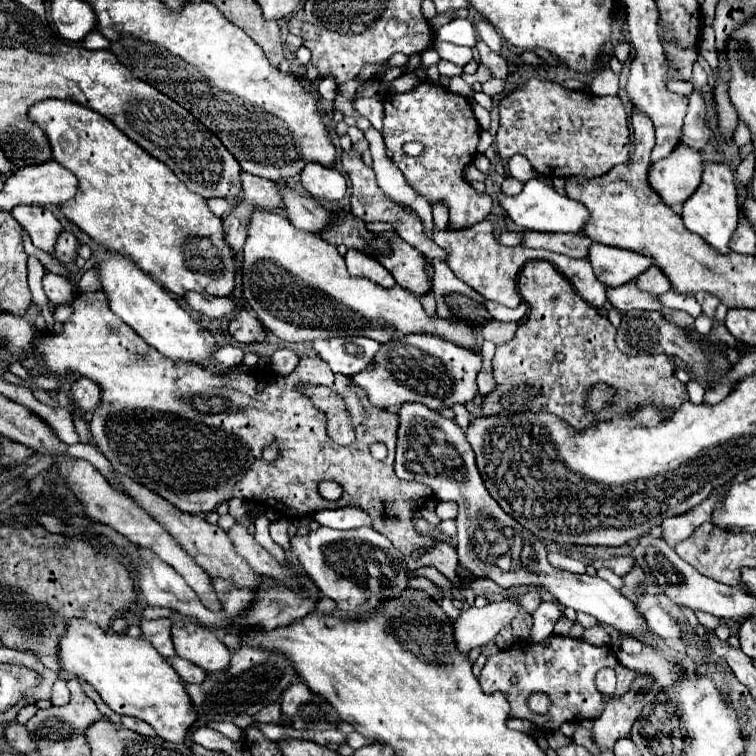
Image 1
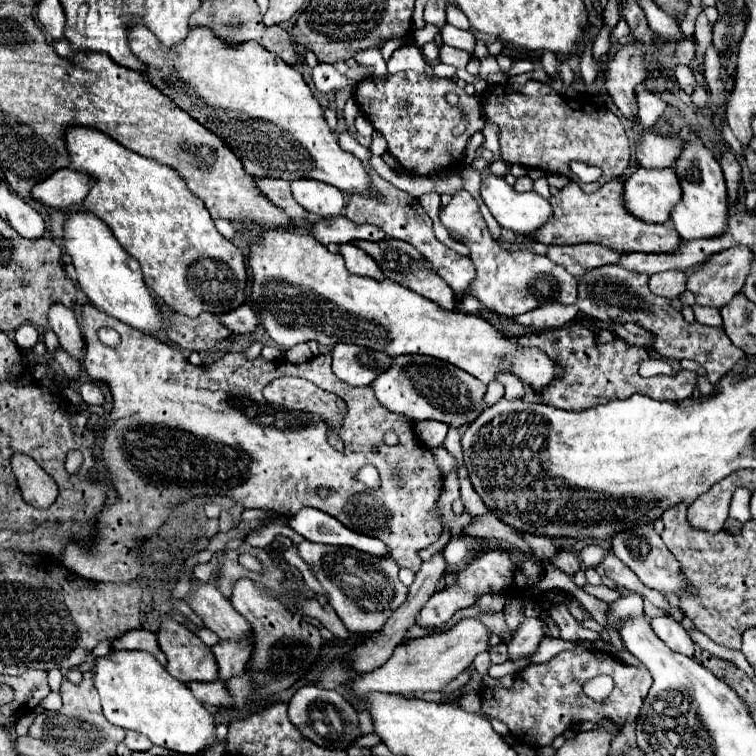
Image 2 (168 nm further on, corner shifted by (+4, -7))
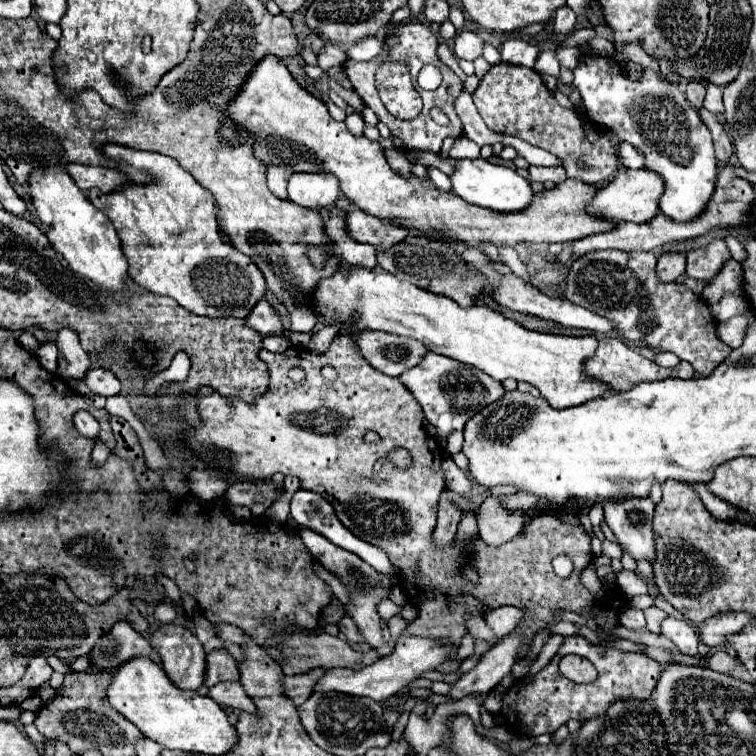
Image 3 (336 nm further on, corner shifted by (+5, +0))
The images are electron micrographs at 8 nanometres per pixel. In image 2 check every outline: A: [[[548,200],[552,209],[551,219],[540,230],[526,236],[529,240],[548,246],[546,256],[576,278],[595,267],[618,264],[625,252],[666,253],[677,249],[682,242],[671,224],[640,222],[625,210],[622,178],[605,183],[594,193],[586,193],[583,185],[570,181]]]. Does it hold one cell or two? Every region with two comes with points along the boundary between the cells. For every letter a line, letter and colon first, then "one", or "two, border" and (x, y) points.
A: two, border (548, 246), (550, 244), (598, 243), (624, 252)

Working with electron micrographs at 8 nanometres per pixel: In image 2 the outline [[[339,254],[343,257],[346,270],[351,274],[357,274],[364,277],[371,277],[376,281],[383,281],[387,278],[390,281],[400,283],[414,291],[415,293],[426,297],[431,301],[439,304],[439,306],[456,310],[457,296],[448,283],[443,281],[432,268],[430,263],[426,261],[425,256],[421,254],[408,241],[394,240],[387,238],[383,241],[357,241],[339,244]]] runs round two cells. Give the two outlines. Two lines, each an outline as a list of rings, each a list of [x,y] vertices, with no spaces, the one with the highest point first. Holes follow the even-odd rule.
[[[387,238],[377,242],[357,241],[354,242],[354,245],[358,245],[360,249],[371,255],[372,259],[382,269],[385,278],[404,285],[407,289],[438,303],[439,306],[445,309],[456,310],[458,298],[453,292],[453,289],[449,287],[448,283],[443,281],[443,278],[438,273],[430,268],[430,263],[426,261],[425,256],[417,251],[408,241]]]
[[[354,242],[339,244],[339,254],[344,259],[346,270],[351,274],[371,277],[376,281],[385,279],[385,274],[371,255],[354,245]]]

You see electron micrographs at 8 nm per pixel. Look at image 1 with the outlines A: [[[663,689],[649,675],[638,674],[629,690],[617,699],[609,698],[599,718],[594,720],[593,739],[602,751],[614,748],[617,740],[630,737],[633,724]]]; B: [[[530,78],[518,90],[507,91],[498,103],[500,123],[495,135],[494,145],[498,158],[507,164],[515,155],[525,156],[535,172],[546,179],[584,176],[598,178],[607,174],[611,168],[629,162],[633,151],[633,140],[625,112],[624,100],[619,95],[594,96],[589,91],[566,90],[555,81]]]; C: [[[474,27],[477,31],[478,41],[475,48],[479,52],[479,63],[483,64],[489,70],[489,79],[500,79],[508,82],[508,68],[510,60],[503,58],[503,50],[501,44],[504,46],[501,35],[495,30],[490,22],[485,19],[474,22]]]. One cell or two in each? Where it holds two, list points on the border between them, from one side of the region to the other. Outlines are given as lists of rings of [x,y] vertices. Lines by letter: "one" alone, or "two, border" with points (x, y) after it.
A: one
B: one
C: two, border (478, 39), (482, 40), (493, 51), (502, 54)

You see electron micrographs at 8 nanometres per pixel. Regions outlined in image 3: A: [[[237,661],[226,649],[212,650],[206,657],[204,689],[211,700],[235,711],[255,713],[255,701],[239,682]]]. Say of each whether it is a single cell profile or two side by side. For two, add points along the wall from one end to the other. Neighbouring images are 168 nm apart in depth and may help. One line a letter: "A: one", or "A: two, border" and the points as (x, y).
A: two, border (238, 681), (219, 681), (205, 689)

